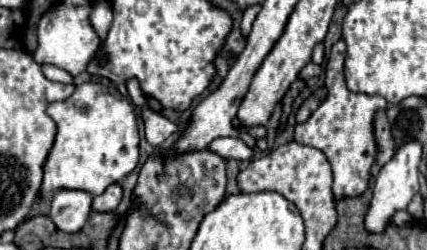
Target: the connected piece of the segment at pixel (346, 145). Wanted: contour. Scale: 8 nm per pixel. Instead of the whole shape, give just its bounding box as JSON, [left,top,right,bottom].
[295,41,387,197]

